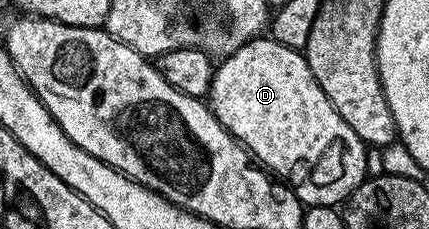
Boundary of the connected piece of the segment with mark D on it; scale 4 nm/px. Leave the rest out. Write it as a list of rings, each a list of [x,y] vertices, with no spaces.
[[[270,37],[250,39],[216,66],[205,99],[219,124],[272,176],[286,183],[300,204],[335,207],[347,200],[368,178],[367,144],[341,121],[341,113],[333,109],[321,85],[317,85],[317,77],[313,77],[313,69],[309,69],[303,51],[295,51]]]

